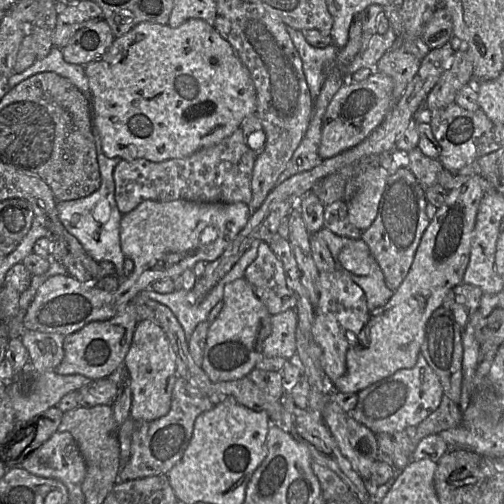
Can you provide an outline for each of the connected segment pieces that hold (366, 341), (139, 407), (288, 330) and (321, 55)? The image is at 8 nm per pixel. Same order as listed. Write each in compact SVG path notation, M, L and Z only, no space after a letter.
M473 175L461 186L449 191L444 203L437 209L436 214L425 229L413 262L402 283L394 290L386 304L369 311L368 321L360 331L357 343L347 350L346 372L332 383L334 391L358 393L400 369L409 369L416 364L421 353L420 348L429 318L437 308L442 306L446 293L463 282L464 272L469 261L472 232L478 207L485 192L490 188L484 180L479 175Z
M145 319L137 324L124 364L131 380L130 416L134 422L150 422L166 415L170 410L172 390L178 375L169 339L157 323Z
M294 308L271 315L271 332L263 342L264 357L296 359L297 311Z
M287 26L287 31L302 60L304 75L313 101L318 97L329 71L335 66L338 49L335 45L315 48L309 45L302 32Z

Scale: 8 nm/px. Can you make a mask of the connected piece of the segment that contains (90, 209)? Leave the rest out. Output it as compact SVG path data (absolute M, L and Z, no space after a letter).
M94 110L94 118L92 118L92 134L95 139L96 144L96 153L97 153L97 160L100 170L101 176L101 184L98 190L86 196L84 198L76 199L76 200L69 200L64 202L56 203L56 209L58 213L58 217L62 225L65 229L75 236L79 242L82 244L83 248L86 252L96 261L110 261L116 267L116 272L119 277L125 277L123 275L123 264L125 256L121 249L120 243L120 221L122 218L122 213L119 211L116 201L115 201L115 183L114 183L114 169L117 164L122 160L119 157L108 158L102 149L101 139L99 135L99 131L95 124L95 110Z

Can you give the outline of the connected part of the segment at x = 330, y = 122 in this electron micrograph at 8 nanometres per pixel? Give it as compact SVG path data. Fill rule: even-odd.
M376 71L366 80L348 81L337 91L328 105L323 117L319 156L324 160L331 158L363 141L378 127L392 108L392 79Z

